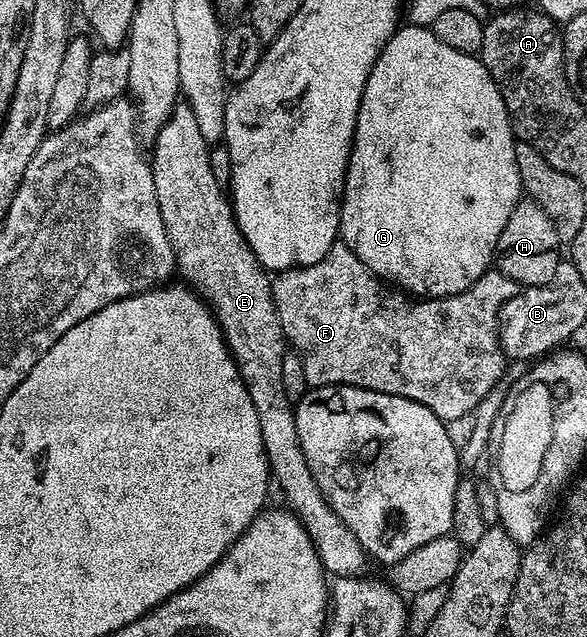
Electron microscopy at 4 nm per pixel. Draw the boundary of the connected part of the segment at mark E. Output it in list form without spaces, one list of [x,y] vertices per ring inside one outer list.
[[[184,102],[175,105],[167,122],[158,130],[156,139],[151,142],[155,198],[159,198],[163,226],[173,247],[176,271],[185,275],[183,278],[188,287],[209,305],[210,312],[217,319],[229,353],[232,354],[239,374],[247,386],[247,394],[251,394],[255,414],[259,414],[259,430],[263,434],[269,471],[276,487],[278,484],[285,495],[284,503],[296,513],[302,526],[309,532],[326,573],[334,577],[356,576],[366,571],[364,568],[367,554],[359,538],[355,538],[355,534],[347,530],[339,514],[331,510],[327,498],[323,498],[315,482],[315,474],[311,474],[311,466],[307,466],[307,458],[303,458],[303,446],[299,446],[299,426],[295,426],[295,404],[287,398],[287,390],[283,390],[283,358],[287,351],[287,341],[283,334],[283,326],[279,322],[279,314],[275,310],[271,276],[255,258],[251,246],[239,230],[237,220],[233,217],[230,197],[211,170],[210,147],[210,141],[205,140],[199,130],[195,110],[191,110],[191,106]]]

